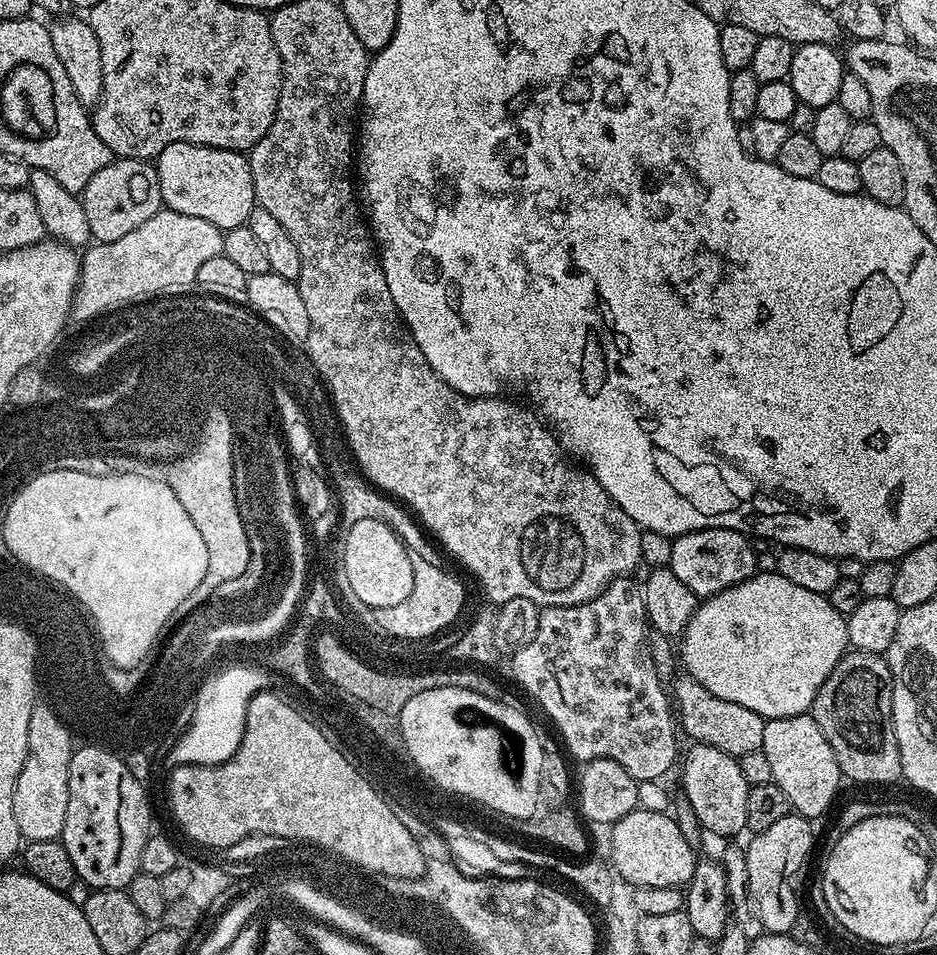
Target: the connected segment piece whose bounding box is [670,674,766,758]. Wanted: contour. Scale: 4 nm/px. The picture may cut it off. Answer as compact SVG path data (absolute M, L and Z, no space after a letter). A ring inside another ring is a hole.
M687 674L677 675L671 681L670 696L674 701L679 727L683 735L685 732L689 736L689 741L714 746L737 758L742 754L750 754L750 750L762 748L762 730L766 721L763 716L754 714L754 710L746 710L746 706L738 706L738 702L726 702L726 698L710 694L706 686Z

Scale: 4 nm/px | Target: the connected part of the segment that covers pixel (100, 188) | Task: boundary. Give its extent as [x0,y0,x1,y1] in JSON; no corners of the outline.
[80,158,162,244]

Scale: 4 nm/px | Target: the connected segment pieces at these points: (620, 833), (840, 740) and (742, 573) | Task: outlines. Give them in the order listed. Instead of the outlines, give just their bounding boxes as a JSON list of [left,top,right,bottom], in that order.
[[611,806,698,888],[810,650,901,784],[668,528,758,598]]

